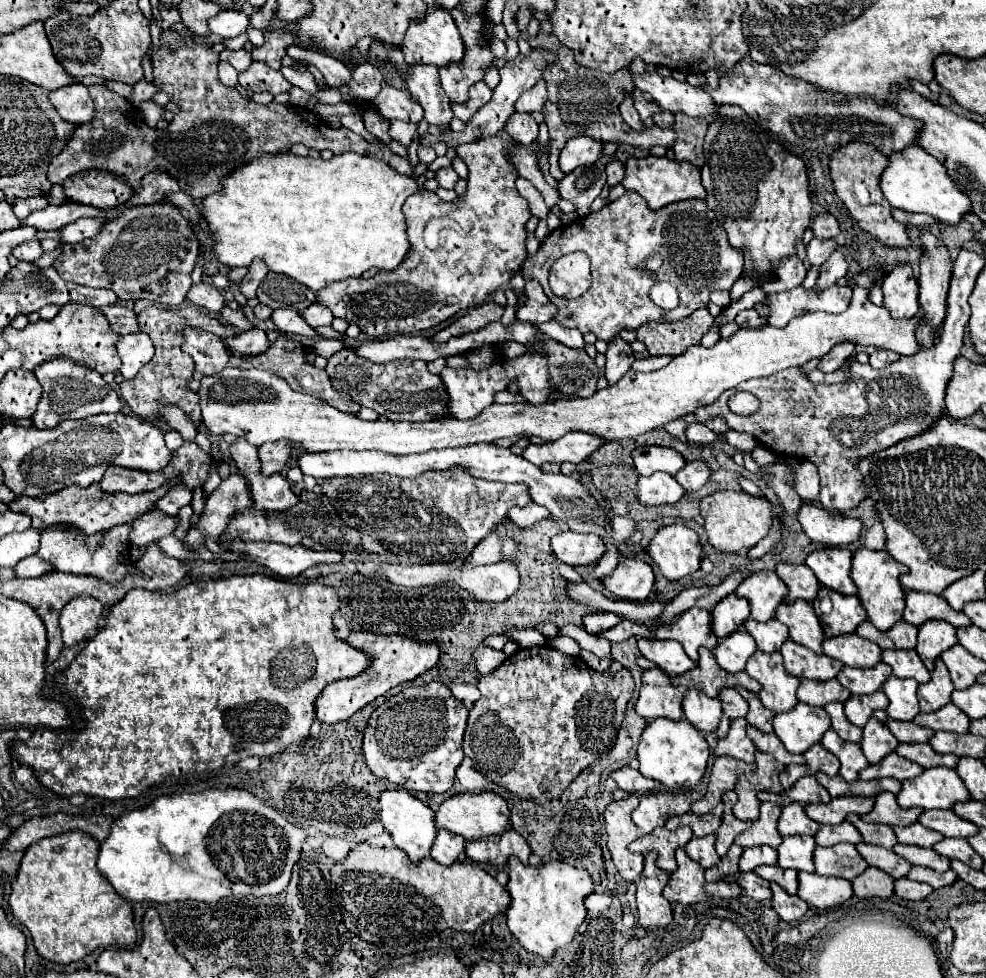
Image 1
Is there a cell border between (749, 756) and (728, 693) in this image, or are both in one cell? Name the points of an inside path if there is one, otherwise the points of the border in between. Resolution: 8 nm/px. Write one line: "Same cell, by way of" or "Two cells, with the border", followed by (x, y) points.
Two cells, with the border (718, 739), (723, 739), (728, 736), (733, 720), (746, 717)

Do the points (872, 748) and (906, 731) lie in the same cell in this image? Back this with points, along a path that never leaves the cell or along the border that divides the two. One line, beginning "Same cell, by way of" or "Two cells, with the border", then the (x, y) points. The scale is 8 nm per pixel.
Two cells, with the border (873, 718), (877, 719), (882, 725), (885, 725), (893, 733), (893, 736), (895, 736), (895, 738), (897, 738), (897, 740), (900, 743)

